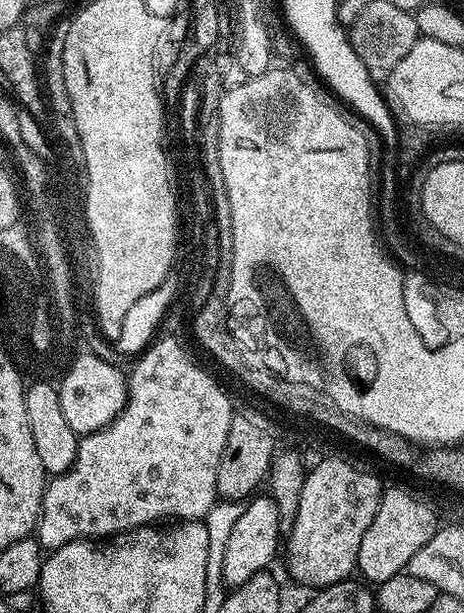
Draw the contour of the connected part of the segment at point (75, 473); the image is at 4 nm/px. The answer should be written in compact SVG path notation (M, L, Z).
M167 336L163 340L157 338L152 343L155 345L155 360L157 360L157 368L155 368L155 402L125 402L119 415L105 427L105 434L89 432L78 439L75 462L66 472L52 477L45 485L43 502L41 503L41 516L37 520L35 529L35 538L41 543L42 549L62 548L76 540L120 536L125 533L125 524L133 524L136 528L148 528L149 525L146 524L145 520L133 520L133 516L129 516L129 520L125 520L125 512L129 512L129 508L149 508L149 523L153 526L158 522L204 521L208 512L212 510L213 505L218 502L217 475L219 474L219 458L223 458L223 446L227 442L227 430L231 430L231 422L235 415L233 404L229 401L228 394L192 360L192 355L188 351L184 354L177 352L177 348L173 346L172 337Z

